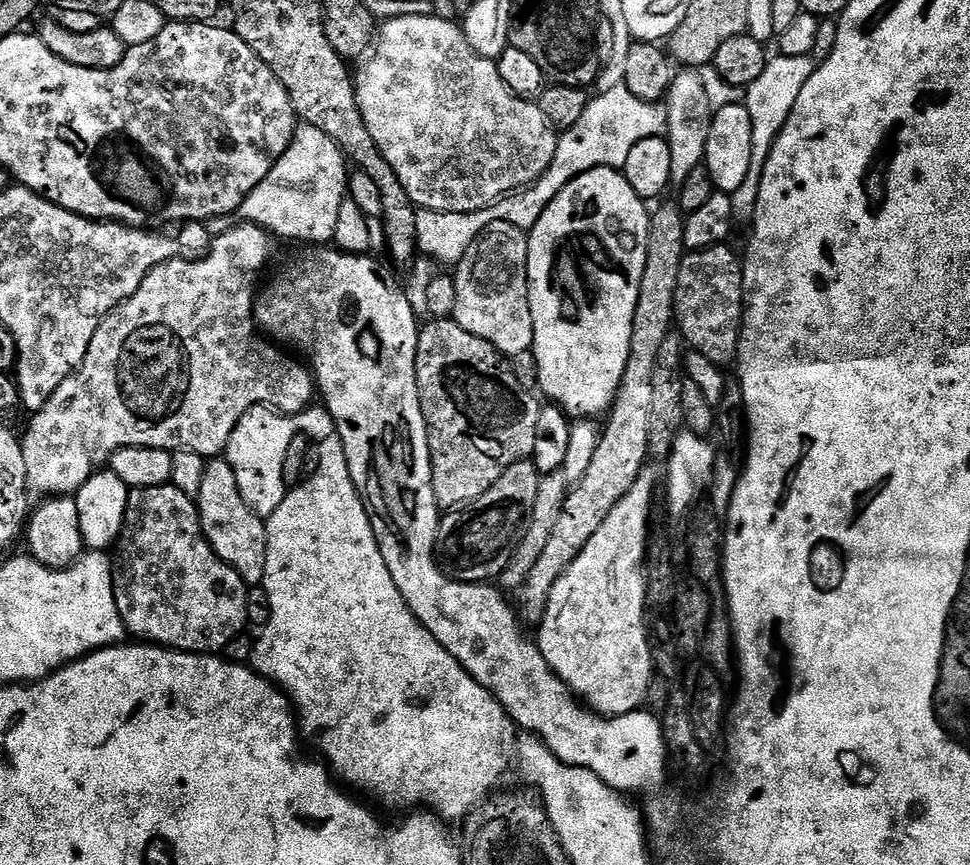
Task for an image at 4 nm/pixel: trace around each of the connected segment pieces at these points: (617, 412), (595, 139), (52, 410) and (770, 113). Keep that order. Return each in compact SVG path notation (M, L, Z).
M675 203L663 204L650 216L646 270L642 270L642 286L638 290L638 306L634 310L634 326L630 330L630 358L626 362L626 370L622 374L622 382L612 400L612 406L603 421L594 458L591 459L590 466L586 466L586 474L582 474L582 478L569 487L564 504L560 507L554 534L550 534L538 562L534 562L534 570L530 570L523 588L518 592L518 615L528 626L539 625L554 582L564 573L570 562L574 562L586 542L594 538L598 526L606 522L606 514L610 514L610 510L614 510L614 506L618 506L620 499L632 489L634 482L645 469L644 460L649 457L647 426L651 401L650 384L653 381L658 350L674 328L674 290L678 288L678 270L682 270L686 255L685 217Z
M623 84L614 86L614 90L606 90L593 95L588 101L582 118L578 118L578 122L574 122L574 126L570 126L565 132L559 133L554 150L554 160L550 162L550 166L541 174L539 180L535 180L527 188L513 192L505 196L504 199L497 200L490 207L477 212L454 214L453 212L419 209L416 213L418 218L418 249L423 255L425 252L426 255L433 256L440 264L454 266L462 258L462 254L466 254L466 250L474 242L474 238L478 234L482 234L482 230L486 230L486 226L490 226L494 222L510 222L510 226L531 230L538 222L538 218L542 218L542 210L546 210L546 206L550 206L550 202L554 202L554 198L571 180L595 168L623 169L626 157L630 154L630 149L638 146L638 142L642 142L642 138L664 136L667 131L667 111L659 103L651 104L642 98L634 98L634 94L630 94L630 90L625 88Z
M241 223L240 228L232 228L224 232L216 241L209 243L206 254L199 258L177 258L167 260L165 264L154 266L146 274L139 290L128 300L123 300L111 314L98 326L94 338L88 347L86 358L82 366L78 366L75 372L50 394L50 402L39 410L31 413L32 421L28 424L24 436L20 440L22 458L26 462L26 482L29 493L40 495L40 498L53 496L72 496L82 487L93 472L99 472L111 461L112 455L119 448L126 446L150 446L151 448L167 448L169 450L190 450L194 454L205 458L216 458L227 449L230 442L230 434L234 434L234 426L246 414L246 410L267 406L275 408L277 412L291 414L303 412L313 403L318 389L316 381L312 379L311 371L299 359L291 360L283 356L281 349L275 343L269 342L258 331L256 322L252 318L252 305L258 295L258 283L256 284L256 272L260 272L268 264L272 256L273 237L256 224Z
M773 55L768 61L766 70L762 70L758 82L754 82L746 90L746 107L750 114L752 138L750 145L750 174L746 174L746 182L738 186L738 190L730 193L734 206L733 221L737 225L751 225L756 218L758 206L758 190L762 182L762 170L786 118L790 118L790 110L794 110L794 102L798 102L798 94L802 94L802 86L810 78L814 61L811 56Z

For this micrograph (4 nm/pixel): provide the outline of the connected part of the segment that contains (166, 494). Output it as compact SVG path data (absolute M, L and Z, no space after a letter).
M170 482L162 486L133 488L129 491L124 528L114 545L112 585L114 602L129 637L161 648L201 654L223 653L230 638L249 627L246 594L249 585L210 546L200 525L196 501Z

